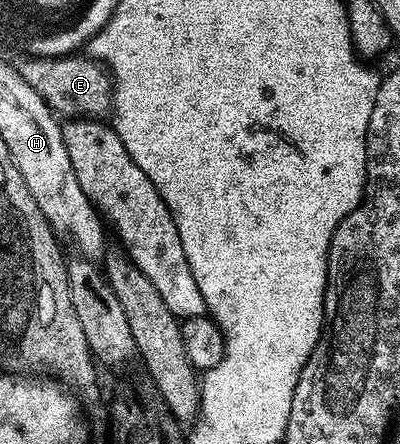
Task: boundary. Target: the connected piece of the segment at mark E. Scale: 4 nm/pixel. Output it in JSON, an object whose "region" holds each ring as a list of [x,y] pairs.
{"region":[[[74,53],[52,59],[25,57],[22,63],[16,64],[16,69],[23,77],[23,81],[27,81],[27,85],[31,85],[31,89],[35,89],[35,93],[39,93],[39,97],[43,97],[43,101],[58,116],[101,117],[104,116],[104,111],[106,114],[110,110],[113,101],[113,81],[110,72],[105,64],[88,58],[84,54]]]}

